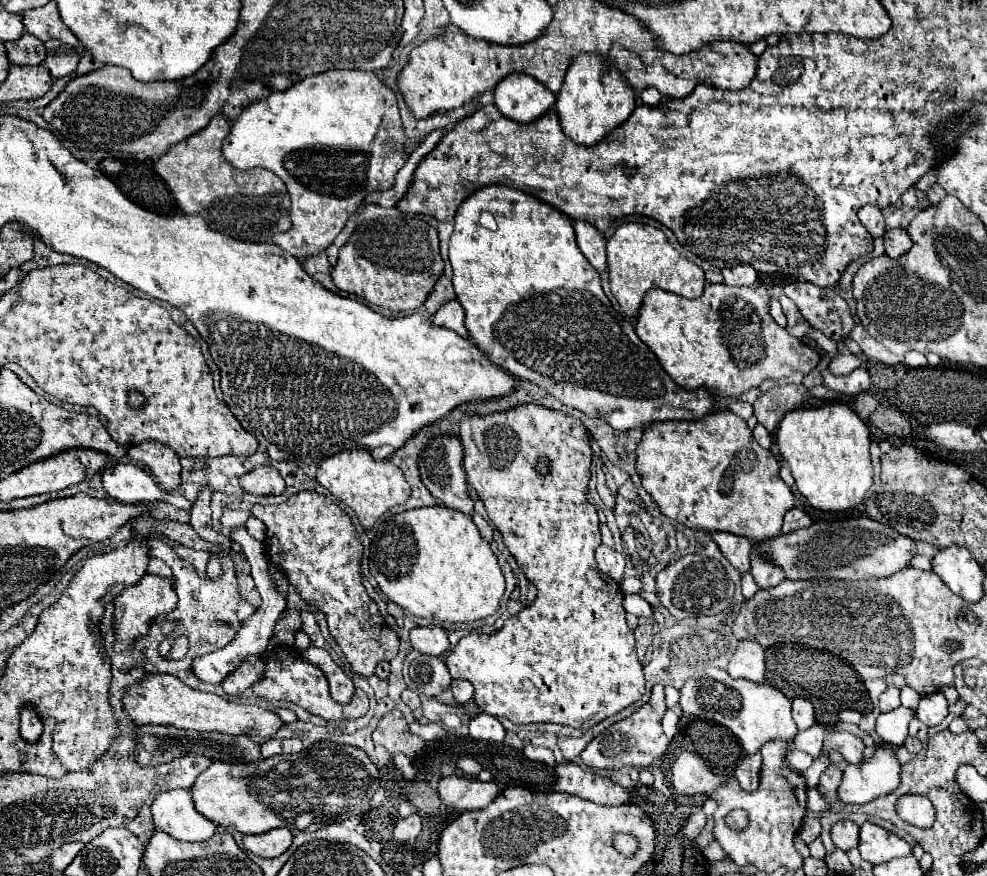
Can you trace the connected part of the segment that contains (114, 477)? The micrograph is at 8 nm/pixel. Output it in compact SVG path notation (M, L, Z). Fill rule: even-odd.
M128 463L128 465L112 465L102 471L102 485L106 493L120 501L120 503L150 503L150 501L166 501L175 507L192 509L192 501L178 493L166 493L162 491L146 471L140 467Z

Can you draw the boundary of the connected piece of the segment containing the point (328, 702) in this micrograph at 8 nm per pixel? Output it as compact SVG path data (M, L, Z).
M280 647L278 651L268 655L268 663L266 663L266 671L264 671L264 679L260 683L256 683L252 687L252 691L262 697L262 699L276 701L292 701L294 705L306 709L312 715L320 715L326 721L330 719L356 719L362 717L368 711L368 697L364 691L356 691L352 695L352 703L348 705L340 705L330 697L330 689L328 689L328 681L324 677L324 673L306 663L304 659L296 657L288 647Z

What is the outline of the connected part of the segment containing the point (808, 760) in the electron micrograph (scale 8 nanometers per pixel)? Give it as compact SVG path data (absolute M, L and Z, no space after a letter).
M792 751L788 755L788 767L796 769L798 773L806 771L812 765L812 761L814 761L814 757L810 753L806 753L806 751Z

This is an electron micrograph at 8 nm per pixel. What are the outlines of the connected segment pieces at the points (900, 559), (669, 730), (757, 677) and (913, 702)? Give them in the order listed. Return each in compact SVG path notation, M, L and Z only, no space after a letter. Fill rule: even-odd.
M852 517L832 523L818 521L806 529L768 539L760 543L760 551L780 565L788 579L834 577L858 581L866 577L888 577L906 569L916 555L916 543L870 517Z
M668 709L666 715L664 715L664 719L662 719L662 727L664 727L664 733L672 739L674 733L676 733L676 729L678 729L678 715Z
M740 641L740 647L728 665L728 673L736 679L744 677L754 683L764 683L766 681L766 661L764 659L766 659L764 649L758 643Z
M902 687L902 705L906 705L906 707L910 707L910 709L916 709L918 707L918 701L920 701L920 695L914 691L914 689L910 689L910 687Z

